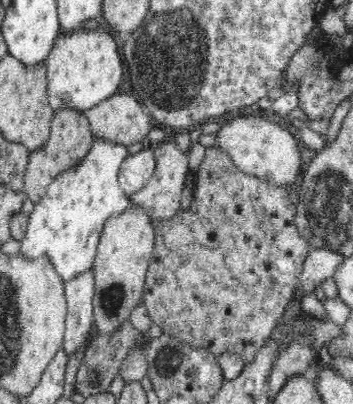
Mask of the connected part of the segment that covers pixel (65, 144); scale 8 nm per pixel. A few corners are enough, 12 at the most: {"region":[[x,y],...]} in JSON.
{"region":[[54,111],[48,141],[28,156],[24,187],[38,203],[52,179],[87,154],[83,111]]}

